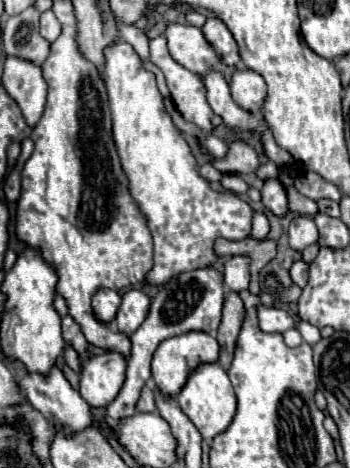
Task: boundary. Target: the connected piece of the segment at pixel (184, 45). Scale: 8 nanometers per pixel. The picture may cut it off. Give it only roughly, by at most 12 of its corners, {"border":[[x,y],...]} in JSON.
{"border":[[170,24],[172,58],[204,76],[222,62],[200,28]]}

